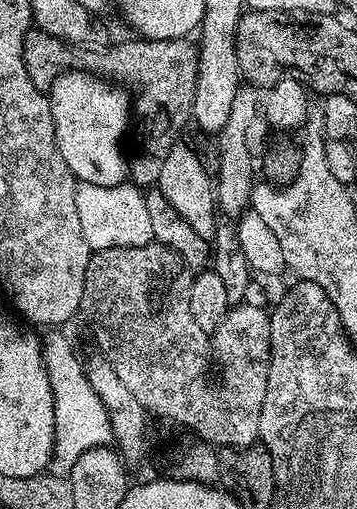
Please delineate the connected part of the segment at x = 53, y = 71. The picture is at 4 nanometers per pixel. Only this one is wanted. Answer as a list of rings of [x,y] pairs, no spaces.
[[[30,28],[25,35],[23,40],[23,58],[25,59],[25,71],[29,75],[29,79],[33,83],[33,87],[37,87],[40,91],[45,94],[50,94],[53,83],[62,73],[69,73],[72,71],[97,71],[98,76],[104,79],[110,79],[112,82],[119,83],[119,80],[123,81],[136,81],[139,84],[139,98],[136,96],[133,101],[133,113],[137,118],[139,116],[139,150],[135,153],[135,158],[132,156],[129,161],[129,177],[135,185],[139,187],[155,187],[158,186],[159,176],[161,175],[161,167],[165,163],[168,151],[177,144],[180,140],[179,132],[186,127],[187,121],[192,120],[191,108],[195,102],[195,88],[197,87],[197,79],[199,78],[199,46],[198,44],[192,43],[190,45],[190,40],[180,39],[177,41],[148,41],[146,39],[139,40],[135,39],[135,42],[127,41],[124,45],[111,45],[107,49],[107,53],[83,53],[87,51],[77,51],[76,46],[57,39],[53,35],[41,32],[40,29]]]

